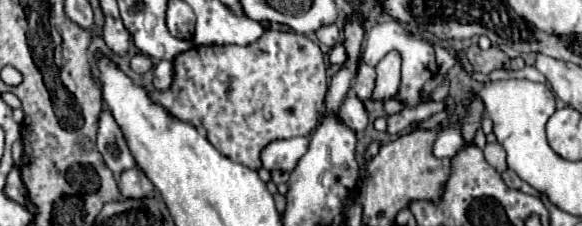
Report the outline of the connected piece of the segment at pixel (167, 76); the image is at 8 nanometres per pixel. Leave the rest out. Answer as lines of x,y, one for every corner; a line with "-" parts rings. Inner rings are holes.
159,61
159,65
153,69
153,87
167,89
171,85
171,77
173,77
171,61

